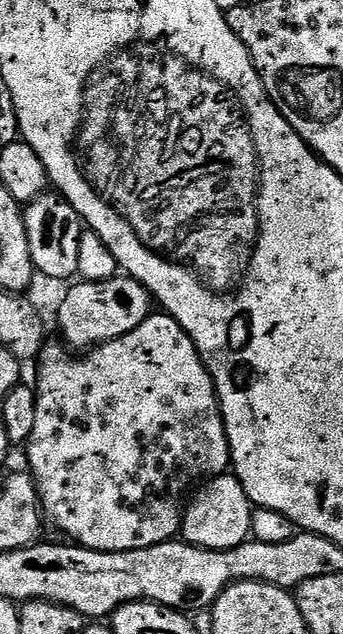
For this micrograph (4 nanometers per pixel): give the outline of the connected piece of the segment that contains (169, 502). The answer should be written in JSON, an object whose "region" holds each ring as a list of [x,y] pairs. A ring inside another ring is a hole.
{"region":[[[162,311],[147,317],[145,323],[129,331],[129,335],[105,341],[82,355],[72,355],[62,344],[59,345],[44,344],[37,358],[37,366],[39,365],[39,385],[37,384],[35,389],[37,419],[33,426],[33,435],[25,446],[27,461],[31,464],[29,472],[39,488],[39,500],[46,520],[50,524],[52,521],[67,536],[64,538],[70,539],[74,544],[84,549],[96,549],[102,553],[144,549],[172,540],[180,532],[183,523],[185,497],[183,501],[182,493],[194,481],[202,482],[204,479],[226,474],[231,464],[231,448],[227,442],[227,429],[223,425],[223,412],[219,409],[219,394],[215,392],[215,384],[210,371],[207,370],[207,364],[203,362],[203,356],[199,354],[193,339],[181,327],[181,323],[177,323]]]}

